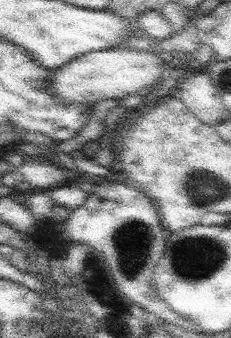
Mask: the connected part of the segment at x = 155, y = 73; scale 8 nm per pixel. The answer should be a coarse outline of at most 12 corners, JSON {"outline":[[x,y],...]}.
{"outline":[[88,52],[46,88],[92,108],[158,84],[160,52]]}

